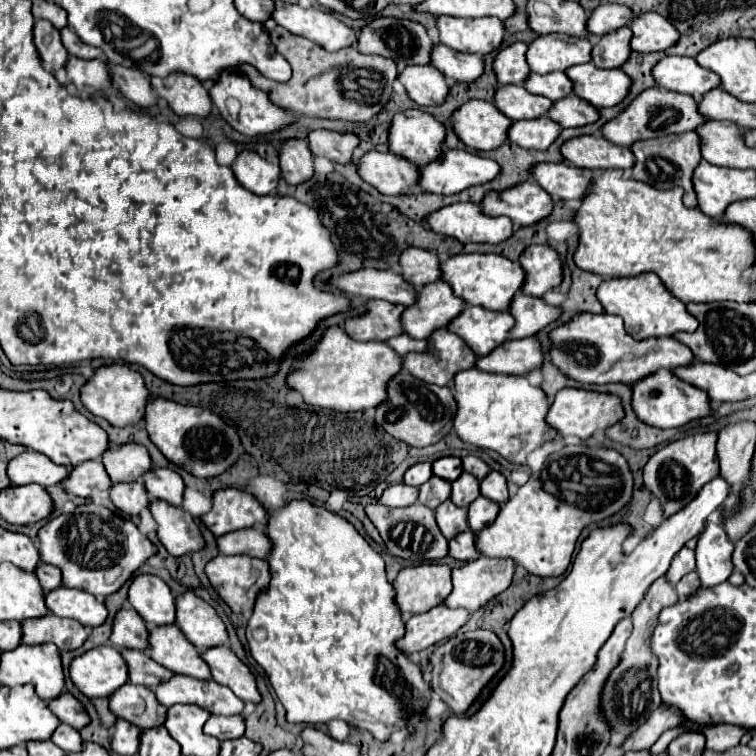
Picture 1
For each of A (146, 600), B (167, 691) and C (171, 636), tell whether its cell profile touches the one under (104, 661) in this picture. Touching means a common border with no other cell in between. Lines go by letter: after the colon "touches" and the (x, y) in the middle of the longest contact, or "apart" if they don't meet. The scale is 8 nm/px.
A: apart
B: apart
C: apart

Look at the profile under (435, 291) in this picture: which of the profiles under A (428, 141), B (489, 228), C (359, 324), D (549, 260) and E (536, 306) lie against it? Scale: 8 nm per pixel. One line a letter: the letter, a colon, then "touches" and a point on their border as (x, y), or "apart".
A: apart
B: apart
C: touches (399, 319)
D: apart
E: apart

